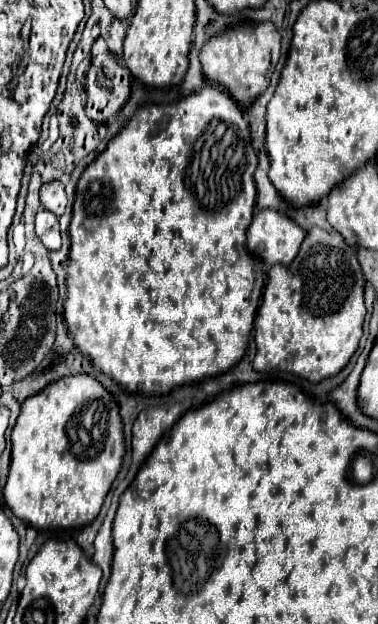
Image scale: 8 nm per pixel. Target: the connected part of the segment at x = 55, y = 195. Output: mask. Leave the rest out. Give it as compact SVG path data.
M50 181L40 187L40 201L46 211L52 211L56 217L64 213L66 207L66 193L60 181Z

